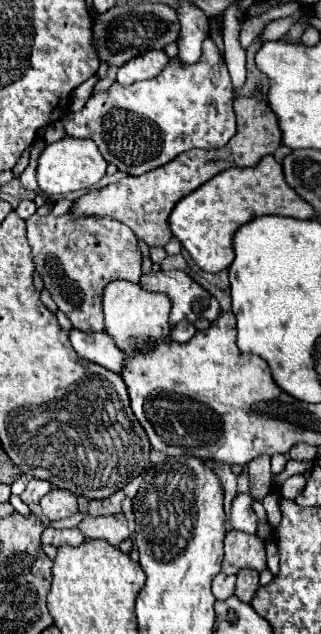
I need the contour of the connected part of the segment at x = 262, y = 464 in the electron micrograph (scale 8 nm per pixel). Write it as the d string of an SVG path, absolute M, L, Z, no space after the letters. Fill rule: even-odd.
M262 455L248 463L250 477L250 497L256 501L262 501L271 491L272 471L270 457Z

